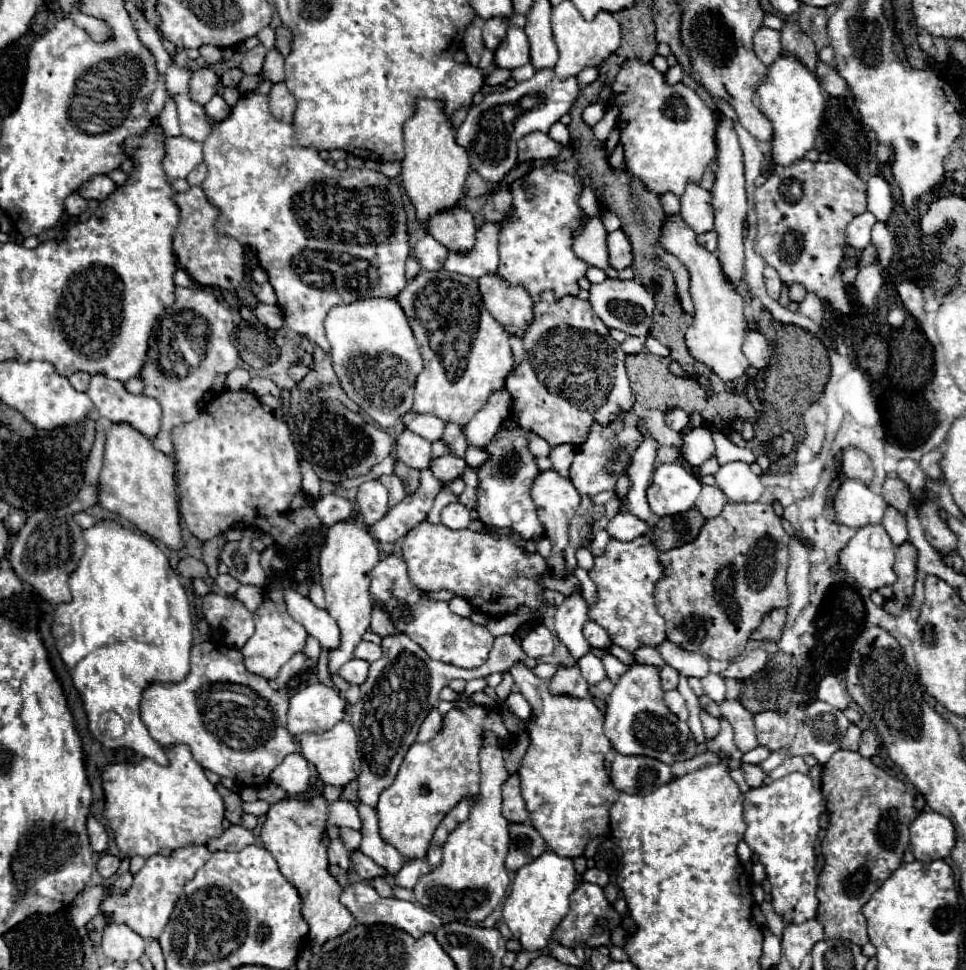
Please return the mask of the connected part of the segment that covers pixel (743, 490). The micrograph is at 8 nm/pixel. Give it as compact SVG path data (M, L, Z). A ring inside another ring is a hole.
M727 463L715 473L717 487L735 503L753 503L761 497L763 485L747 463Z

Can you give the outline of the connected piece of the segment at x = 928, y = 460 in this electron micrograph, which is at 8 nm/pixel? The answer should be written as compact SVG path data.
M933 449L927 455L923 455L923 459L919 461L919 467L923 469L923 473L927 477L931 477L933 481L941 481L941 467L939 467L939 459L941 459L941 451Z

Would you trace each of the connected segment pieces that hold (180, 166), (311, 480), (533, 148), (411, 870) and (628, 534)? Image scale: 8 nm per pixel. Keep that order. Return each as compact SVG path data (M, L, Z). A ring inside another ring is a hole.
M167 137L165 141L167 147L167 155L163 159L163 167L169 179L179 179L179 177L187 177L191 169L195 169L195 165L199 165L203 161L203 143L191 141L189 137Z
M301 461L301 473L303 473L303 491L305 495L315 503L321 495L319 495L319 477L315 477L315 471L311 469L311 465L307 465L307 461Z
M529 133L519 141L519 161L535 161L535 159L553 159L561 151L561 145L555 143L547 133Z
M415 859L415 861L407 861L401 871L395 875L395 885L399 887L407 887L407 889L413 889L417 879L427 875L431 871L431 867L427 865L427 861L423 859Z
M619 511L613 519L609 519L605 527L609 537L617 541L633 541L635 537L643 535L643 529L647 529L647 525L643 525L643 521L639 521L637 517L631 517L631 513L627 511Z

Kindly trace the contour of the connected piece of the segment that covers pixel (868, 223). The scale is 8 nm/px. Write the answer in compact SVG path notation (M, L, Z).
M865 211L855 217L847 227L847 245L855 249L865 249L871 243L871 227L875 223L875 215Z

